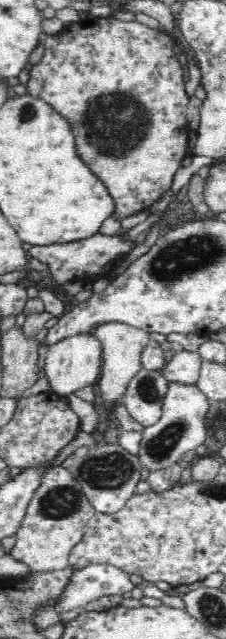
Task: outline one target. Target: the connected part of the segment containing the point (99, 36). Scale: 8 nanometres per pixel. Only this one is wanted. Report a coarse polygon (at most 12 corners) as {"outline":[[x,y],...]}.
{"outline":[[66,26],[30,65],[114,201],[146,211],[188,149],[171,34]]}

